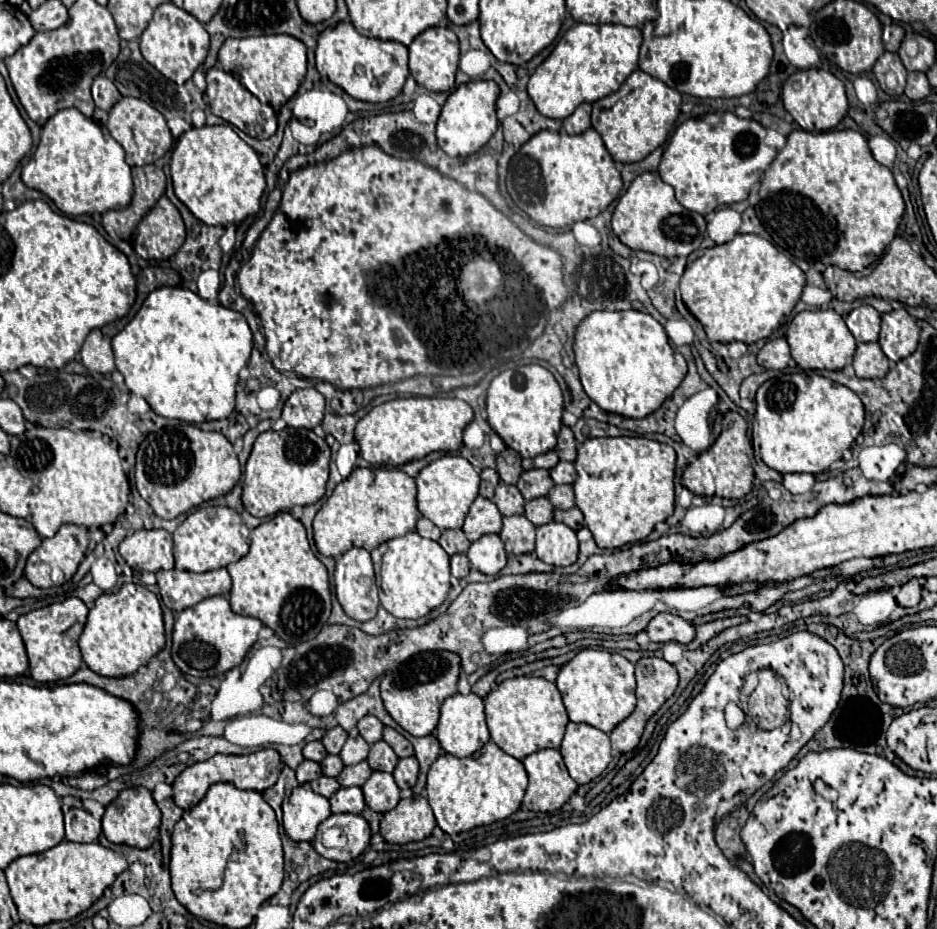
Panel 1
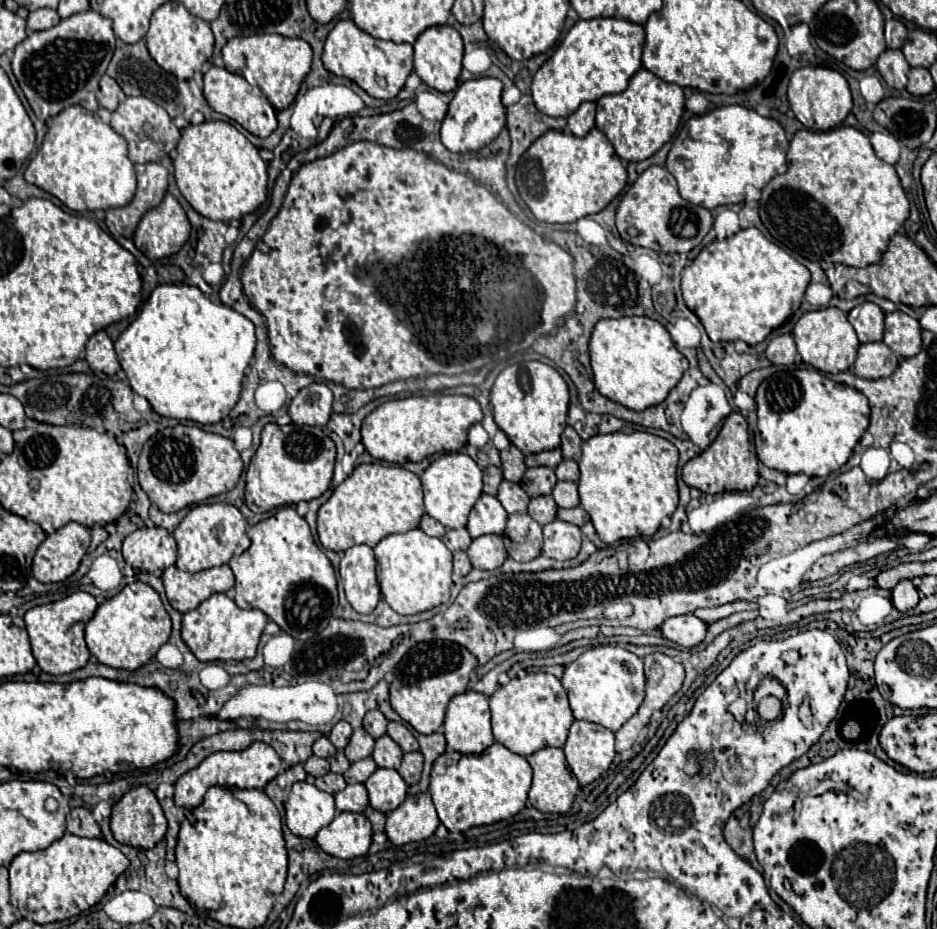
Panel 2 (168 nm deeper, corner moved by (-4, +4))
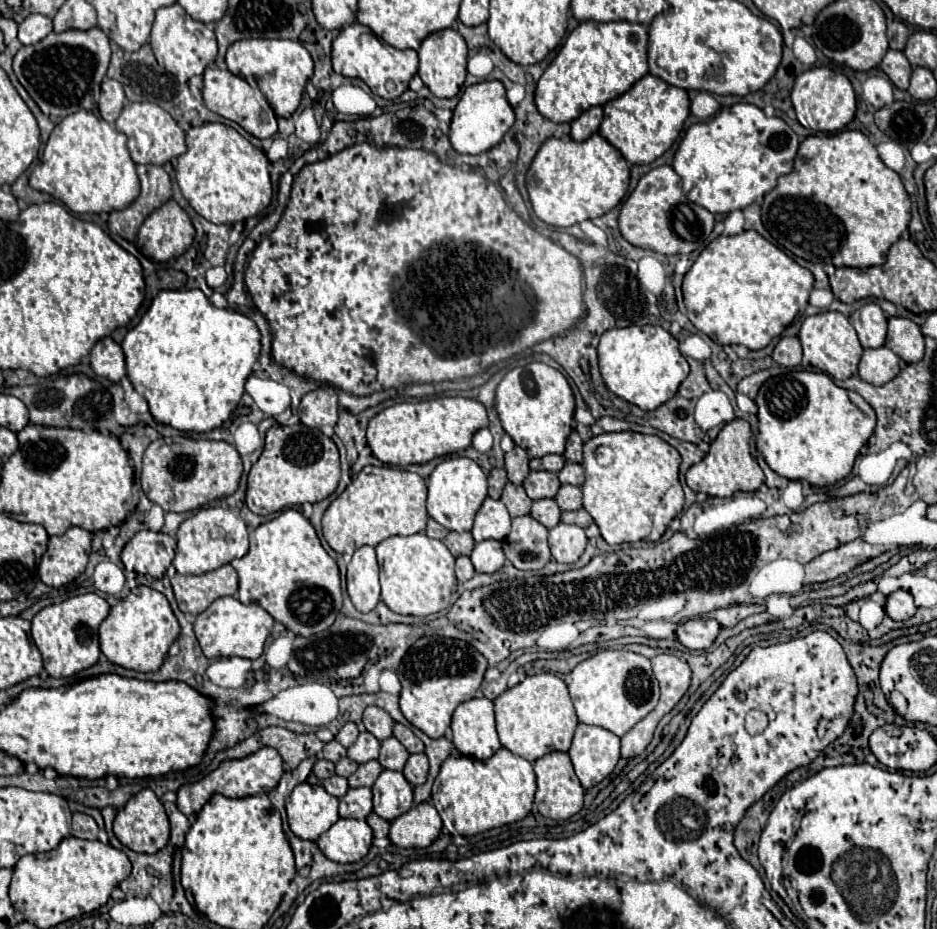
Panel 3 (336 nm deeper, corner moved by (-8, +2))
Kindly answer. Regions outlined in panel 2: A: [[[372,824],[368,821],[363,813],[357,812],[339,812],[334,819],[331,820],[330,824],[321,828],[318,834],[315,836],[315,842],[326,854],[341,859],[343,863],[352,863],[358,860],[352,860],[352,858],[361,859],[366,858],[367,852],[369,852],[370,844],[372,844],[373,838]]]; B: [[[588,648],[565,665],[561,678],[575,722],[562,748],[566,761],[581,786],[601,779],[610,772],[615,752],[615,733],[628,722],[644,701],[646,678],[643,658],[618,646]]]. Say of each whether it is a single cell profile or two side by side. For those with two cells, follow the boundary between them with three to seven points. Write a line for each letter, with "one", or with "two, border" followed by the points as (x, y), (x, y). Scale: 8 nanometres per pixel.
A: one
B: two, border (575, 720), (585, 719), (593, 721), (614, 733)

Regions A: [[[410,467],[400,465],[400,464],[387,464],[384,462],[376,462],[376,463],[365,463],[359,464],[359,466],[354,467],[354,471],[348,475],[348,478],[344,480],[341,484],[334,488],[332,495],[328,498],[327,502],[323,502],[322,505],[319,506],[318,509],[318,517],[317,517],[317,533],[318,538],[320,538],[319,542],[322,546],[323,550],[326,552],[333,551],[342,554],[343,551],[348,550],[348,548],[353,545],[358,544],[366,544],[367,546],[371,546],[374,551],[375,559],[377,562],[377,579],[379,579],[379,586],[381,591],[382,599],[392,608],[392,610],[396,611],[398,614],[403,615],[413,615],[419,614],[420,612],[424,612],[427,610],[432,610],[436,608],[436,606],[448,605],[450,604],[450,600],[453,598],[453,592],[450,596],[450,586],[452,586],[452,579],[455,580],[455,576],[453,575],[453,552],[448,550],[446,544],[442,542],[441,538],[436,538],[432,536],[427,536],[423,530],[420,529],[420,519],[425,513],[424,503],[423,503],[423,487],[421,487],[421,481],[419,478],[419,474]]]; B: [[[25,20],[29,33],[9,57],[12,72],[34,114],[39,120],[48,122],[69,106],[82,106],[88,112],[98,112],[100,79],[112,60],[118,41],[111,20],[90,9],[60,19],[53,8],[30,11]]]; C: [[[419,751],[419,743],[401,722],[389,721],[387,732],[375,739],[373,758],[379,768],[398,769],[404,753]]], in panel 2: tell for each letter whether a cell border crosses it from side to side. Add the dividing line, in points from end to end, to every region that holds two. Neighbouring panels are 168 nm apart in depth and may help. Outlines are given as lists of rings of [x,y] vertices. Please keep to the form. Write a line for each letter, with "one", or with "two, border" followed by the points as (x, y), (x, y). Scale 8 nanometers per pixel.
A: two, border (419, 527), (404, 532), (389, 533), (373, 549)
B: two, border (60, 21), (46, 29), (29, 31)
C: two, border (387, 733), (395, 743), (405, 752)

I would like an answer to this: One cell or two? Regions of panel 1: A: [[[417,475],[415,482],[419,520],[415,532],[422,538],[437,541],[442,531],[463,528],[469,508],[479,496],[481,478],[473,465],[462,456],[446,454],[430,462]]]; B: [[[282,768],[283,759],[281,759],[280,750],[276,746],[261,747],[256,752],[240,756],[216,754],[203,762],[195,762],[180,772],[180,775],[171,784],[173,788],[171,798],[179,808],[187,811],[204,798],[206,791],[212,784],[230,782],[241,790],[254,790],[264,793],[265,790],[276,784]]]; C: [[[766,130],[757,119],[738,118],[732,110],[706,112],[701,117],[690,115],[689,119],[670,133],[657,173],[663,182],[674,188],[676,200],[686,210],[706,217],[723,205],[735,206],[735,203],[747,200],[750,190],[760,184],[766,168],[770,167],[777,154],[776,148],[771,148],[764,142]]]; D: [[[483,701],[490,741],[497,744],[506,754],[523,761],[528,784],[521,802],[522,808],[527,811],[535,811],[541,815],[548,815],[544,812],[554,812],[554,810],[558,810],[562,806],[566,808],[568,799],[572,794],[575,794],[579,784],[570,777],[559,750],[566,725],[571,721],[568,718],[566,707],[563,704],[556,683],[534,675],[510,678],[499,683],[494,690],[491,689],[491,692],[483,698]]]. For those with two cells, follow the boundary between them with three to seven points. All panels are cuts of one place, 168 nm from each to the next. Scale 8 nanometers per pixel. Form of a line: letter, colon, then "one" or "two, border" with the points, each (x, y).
A: two, border (419, 515), (427, 517), (441, 531)
B: one
C: one
D: two, border (558, 749), (537, 749), (529, 753), (522, 760)

